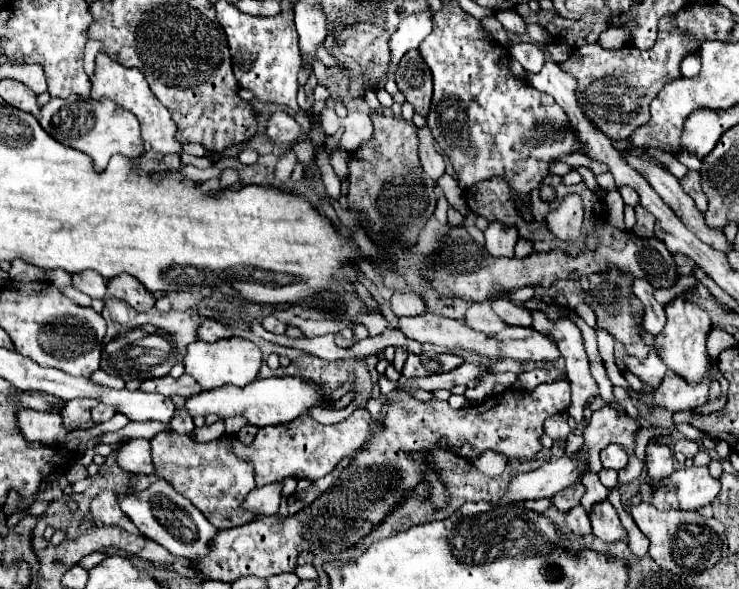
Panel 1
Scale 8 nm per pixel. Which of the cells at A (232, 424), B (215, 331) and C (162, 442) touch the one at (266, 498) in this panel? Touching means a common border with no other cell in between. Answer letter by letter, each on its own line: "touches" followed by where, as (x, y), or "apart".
A: apart
B: apart
C: touches (246, 508)

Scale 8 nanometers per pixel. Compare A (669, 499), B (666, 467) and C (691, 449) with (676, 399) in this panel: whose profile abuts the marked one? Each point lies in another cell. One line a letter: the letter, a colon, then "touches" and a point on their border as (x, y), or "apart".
A: apart
B: apart
C: apart

